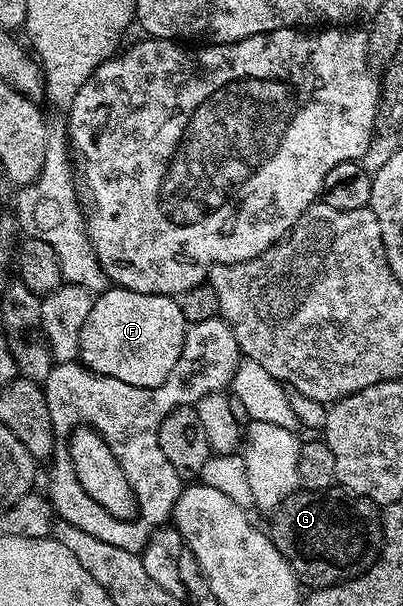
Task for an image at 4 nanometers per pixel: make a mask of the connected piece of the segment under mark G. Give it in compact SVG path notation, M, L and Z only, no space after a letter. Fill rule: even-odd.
M304 488L298 489L296 494L291 497L283 499L277 509L272 511L273 518L267 525L267 533L273 539L275 548L279 548L279 552L284 558L289 561L291 568L297 574L297 580L305 588L316 588L319 586L333 586L336 582L346 582L349 578L358 578L373 561L377 559L377 554L381 550L381 516L382 511L378 509L374 503L370 502L368 498L358 498L356 496L344 496L340 498L337 492L322 492L320 490L307 490Z

